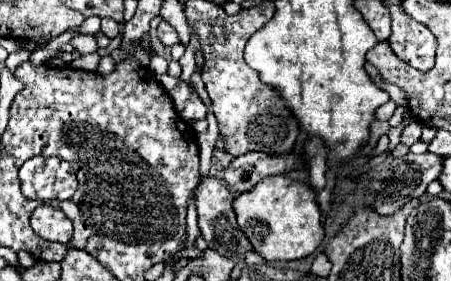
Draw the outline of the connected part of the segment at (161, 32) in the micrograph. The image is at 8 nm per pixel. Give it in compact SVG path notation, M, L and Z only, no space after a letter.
M161 22L161 24L159 24L159 28L157 28L157 38L159 38L165 46L173 46L173 44L179 42L179 38L177 38L177 34L175 34L175 28L173 28L171 24L167 24L167 22Z

